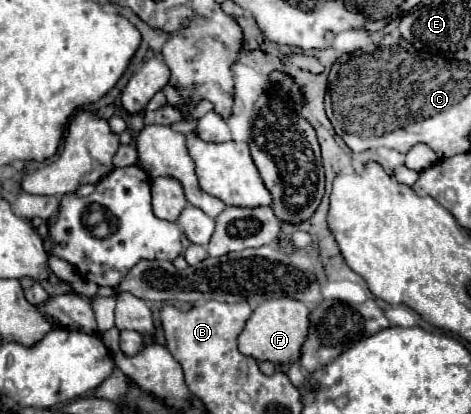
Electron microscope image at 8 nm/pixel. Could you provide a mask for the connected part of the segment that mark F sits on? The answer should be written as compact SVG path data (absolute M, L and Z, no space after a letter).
M267 300L253 310L253 316L247 320L243 332L239 334L239 352L255 358L257 362L273 362L273 364L291 364L297 362L303 354L303 342L309 332L309 314L311 308L301 304L299 300Z

